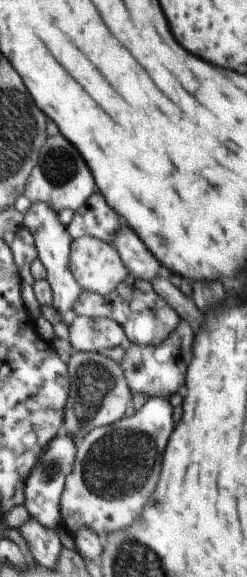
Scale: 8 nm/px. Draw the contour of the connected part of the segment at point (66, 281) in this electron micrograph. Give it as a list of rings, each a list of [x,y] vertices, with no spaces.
[[[44,202],[32,203],[29,210],[24,214],[23,222],[24,227],[32,232],[38,258],[40,258],[46,268],[46,279],[52,288],[52,296],[54,296],[51,305],[54,307],[54,310],[58,311],[58,314],[62,318],[66,318],[70,314],[70,310],[73,310],[79,296],[83,294],[81,286],[76,282],[76,278],[74,278],[74,274],[70,270],[70,245],[73,239],[70,238],[70,234],[66,230],[68,226],[62,224],[60,213],[52,210]]]

